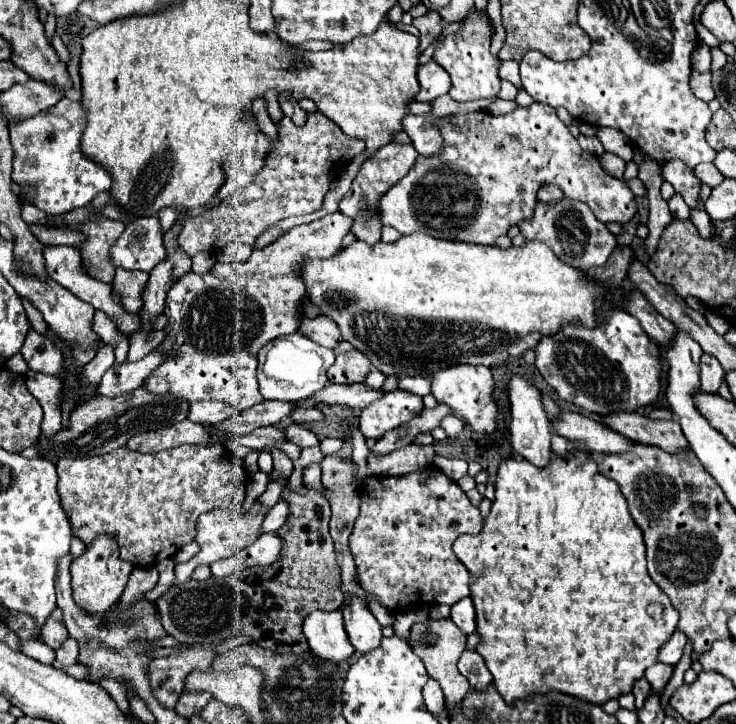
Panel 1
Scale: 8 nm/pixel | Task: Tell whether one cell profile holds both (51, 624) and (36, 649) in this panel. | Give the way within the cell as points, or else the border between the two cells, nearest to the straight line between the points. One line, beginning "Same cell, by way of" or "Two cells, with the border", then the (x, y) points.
Two cells, with the border (41, 640), (44, 643), (46, 643), (46, 645), (49, 645), (49, 647), (51, 647), (54, 651), (56, 651)

